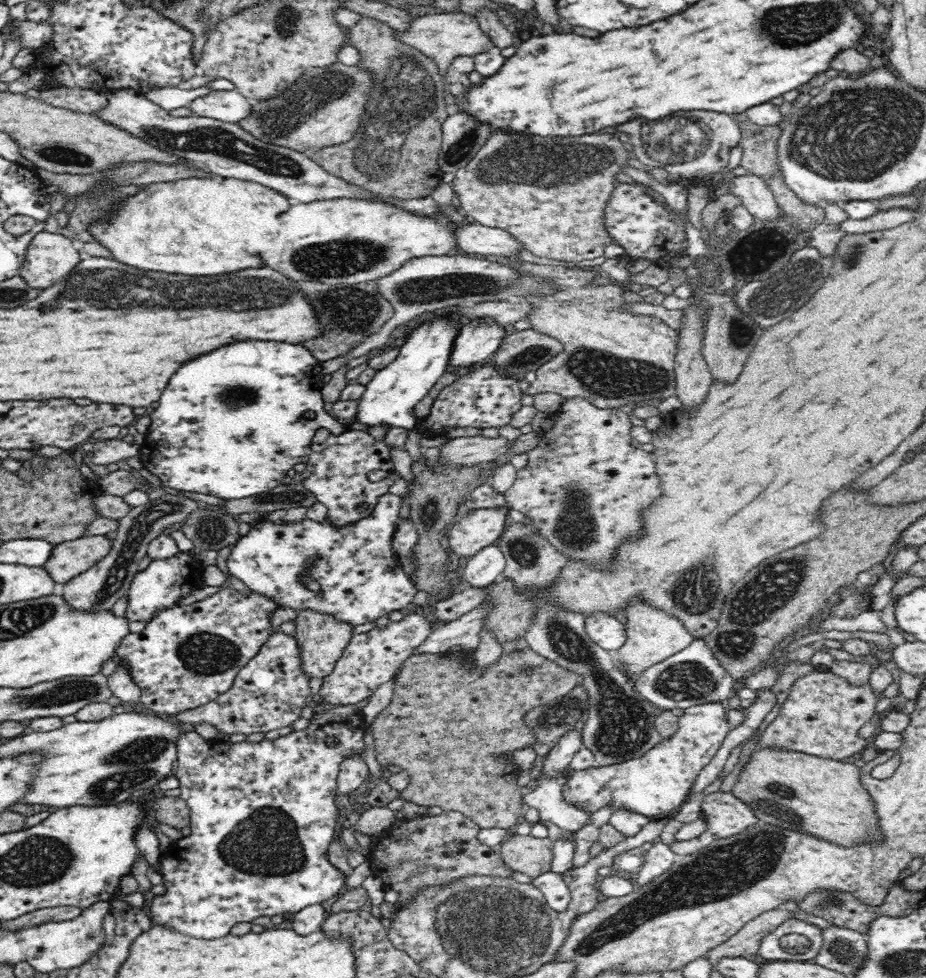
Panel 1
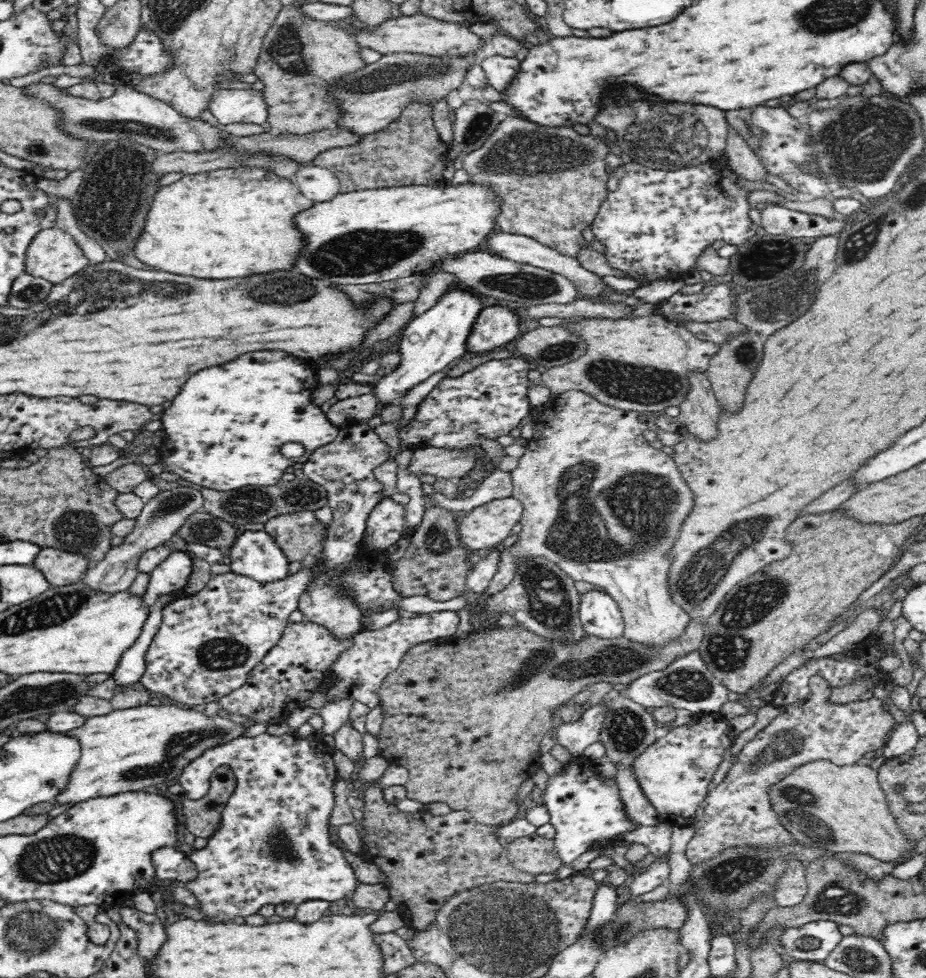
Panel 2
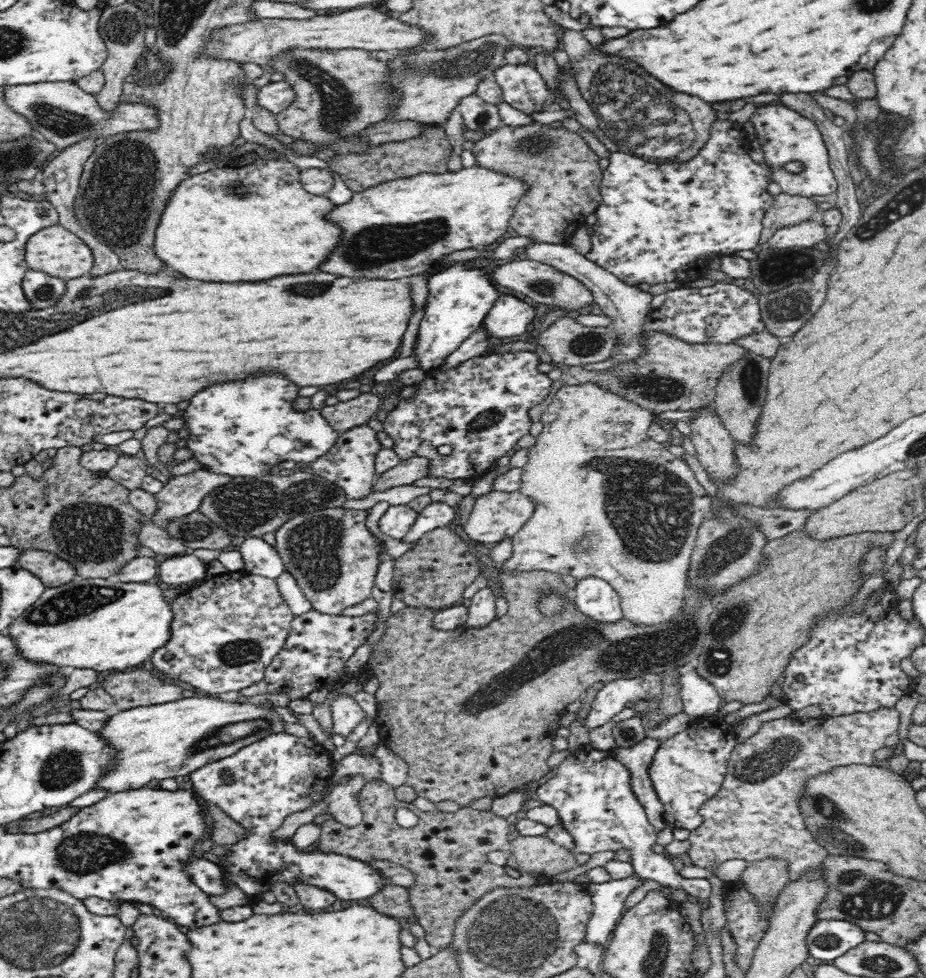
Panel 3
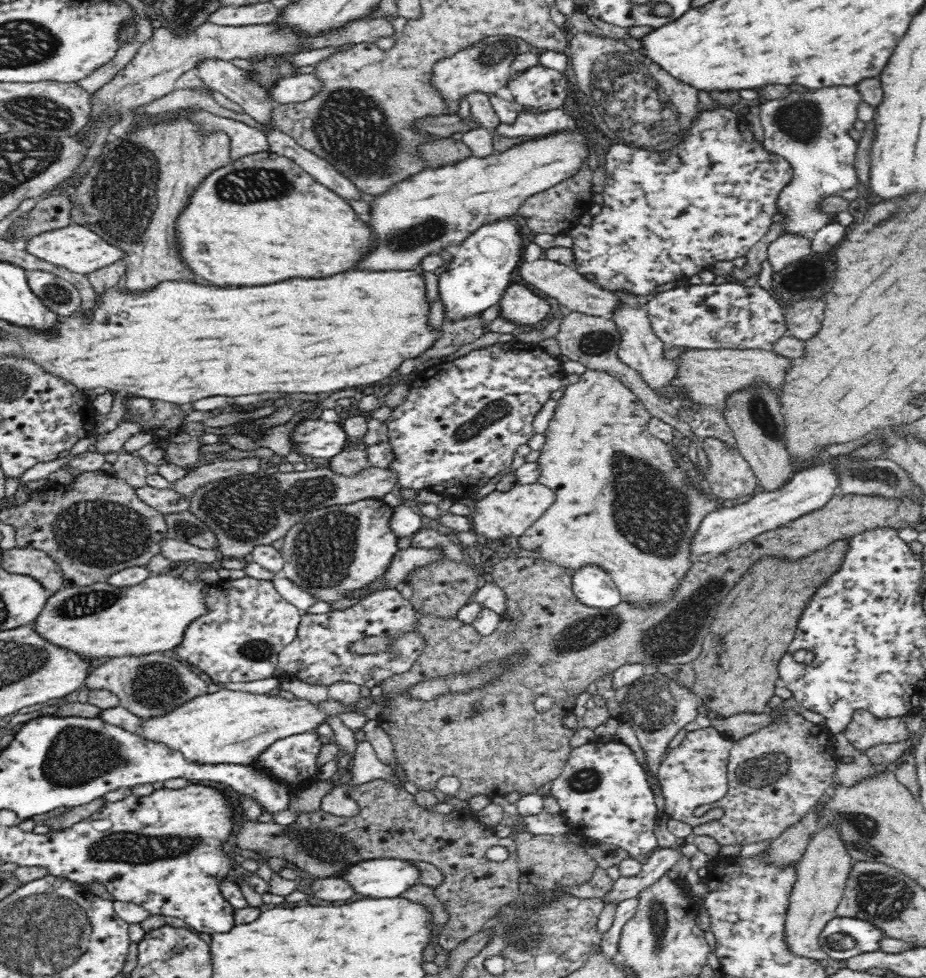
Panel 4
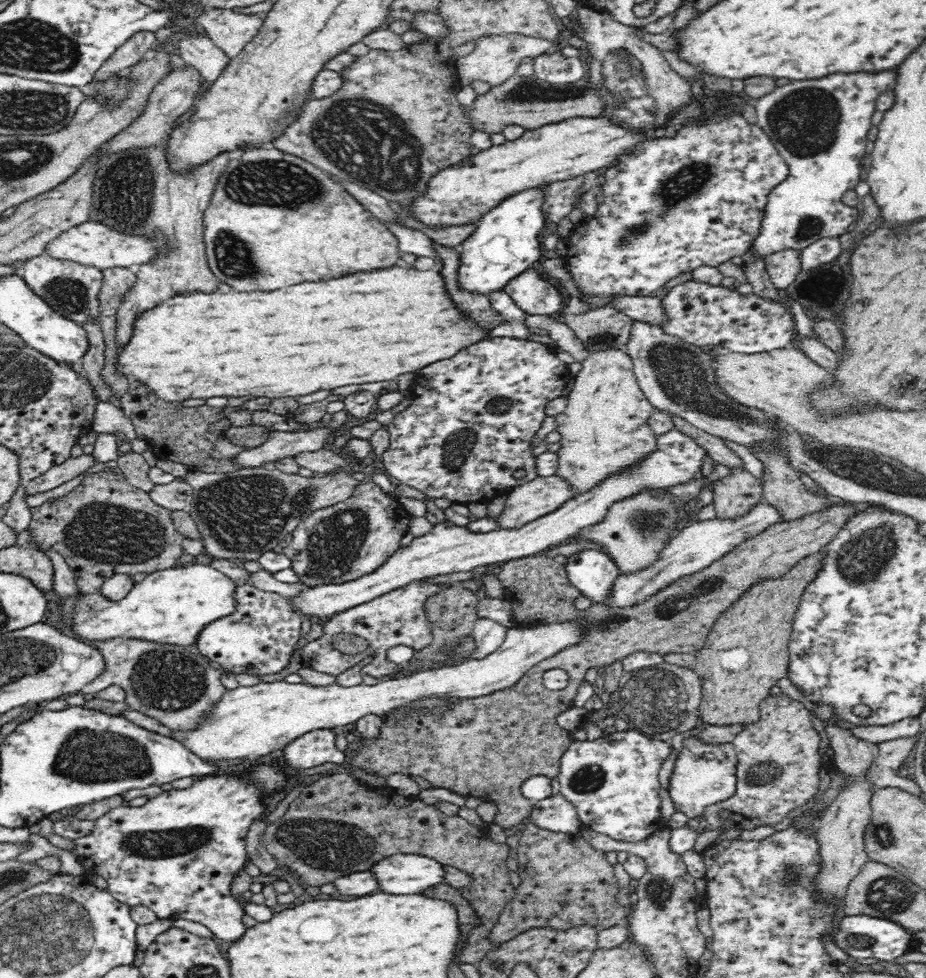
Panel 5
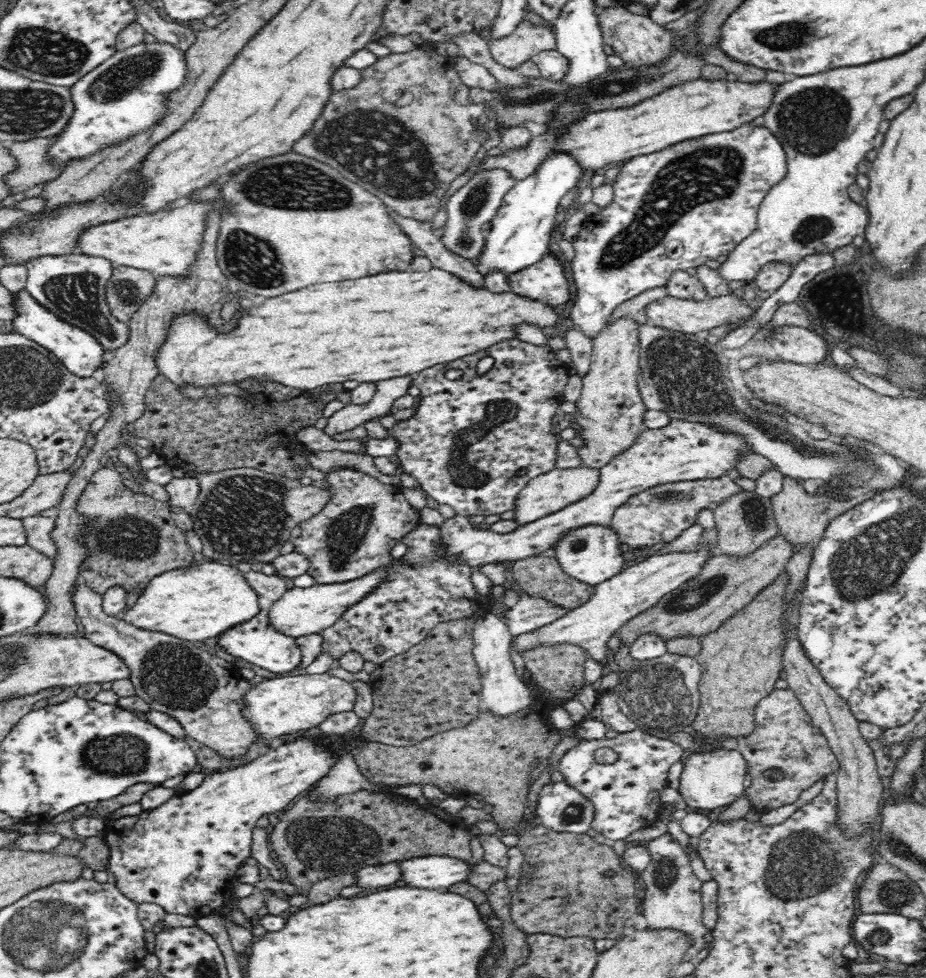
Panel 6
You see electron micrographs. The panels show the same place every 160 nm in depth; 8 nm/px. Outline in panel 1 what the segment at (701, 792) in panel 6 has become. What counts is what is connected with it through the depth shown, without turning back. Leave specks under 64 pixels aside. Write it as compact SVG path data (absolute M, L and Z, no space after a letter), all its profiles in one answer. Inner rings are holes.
M706 702L683 711L684 714L679 717L677 732L672 738L661 740L658 746L654 746L643 756L620 764L571 771L564 778L565 784L560 789L564 800L582 809L588 816L606 805L614 807L614 811L624 809L640 813L649 819L669 814L679 808L691 792L698 774L710 764L731 732L725 703Z

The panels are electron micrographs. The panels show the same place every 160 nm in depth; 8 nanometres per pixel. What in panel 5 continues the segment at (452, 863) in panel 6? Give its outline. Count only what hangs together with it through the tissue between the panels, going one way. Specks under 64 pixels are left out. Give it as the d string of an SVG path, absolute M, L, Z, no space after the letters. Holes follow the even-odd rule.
M394 854L376 862L369 871L376 879L376 892L392 895L418 895L444 878L436 859L416 854Z

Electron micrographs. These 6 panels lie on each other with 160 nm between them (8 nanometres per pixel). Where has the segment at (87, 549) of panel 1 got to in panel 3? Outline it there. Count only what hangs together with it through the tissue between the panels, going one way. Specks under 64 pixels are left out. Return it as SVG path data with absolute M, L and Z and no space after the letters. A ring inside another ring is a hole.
M23 549L16 566L35 574L47 588L68 584L77 575L69 562L45 550Z

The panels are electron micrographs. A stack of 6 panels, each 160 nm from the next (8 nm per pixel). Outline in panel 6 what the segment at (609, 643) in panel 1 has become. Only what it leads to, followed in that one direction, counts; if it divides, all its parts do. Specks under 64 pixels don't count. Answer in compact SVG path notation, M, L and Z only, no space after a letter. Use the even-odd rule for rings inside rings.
M588 525L567 532L556 543L555 557L569 577L595 587L624 570L623 547L612 526Z

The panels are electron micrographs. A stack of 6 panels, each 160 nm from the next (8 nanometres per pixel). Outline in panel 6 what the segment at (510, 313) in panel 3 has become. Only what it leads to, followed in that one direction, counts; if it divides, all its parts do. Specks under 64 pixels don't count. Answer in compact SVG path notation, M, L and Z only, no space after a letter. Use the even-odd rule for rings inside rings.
M547 254L536 265L507 276L514 294L558 308L570 299L570 286L562 263Z

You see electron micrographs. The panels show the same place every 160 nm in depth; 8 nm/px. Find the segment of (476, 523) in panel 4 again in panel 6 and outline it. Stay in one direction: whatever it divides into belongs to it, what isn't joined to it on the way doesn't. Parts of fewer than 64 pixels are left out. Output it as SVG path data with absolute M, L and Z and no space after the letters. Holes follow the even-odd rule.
M578 467L565 469L552 469L541 474L526 483L526 486L516 494L515 510L512 520L518 526L534 522L539 518L544 518L548 514L554 514L567 508L573 503L586 498L588 494L594 492L598 486L600 471L592 467Z

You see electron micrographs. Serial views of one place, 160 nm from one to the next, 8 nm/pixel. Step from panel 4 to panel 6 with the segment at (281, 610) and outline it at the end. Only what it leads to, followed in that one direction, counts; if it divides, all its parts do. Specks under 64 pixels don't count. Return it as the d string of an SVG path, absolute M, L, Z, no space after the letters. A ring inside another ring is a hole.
M259 604L258 607L260 610L256 616L252 616L250 620L240 622L240 624L228 628L226 632L218 634L216 644L235 658L264 668L264 670L275 673L294 670L302 658L301 648L296 642L296 638L278 632L269 621L269 608L264 608Z

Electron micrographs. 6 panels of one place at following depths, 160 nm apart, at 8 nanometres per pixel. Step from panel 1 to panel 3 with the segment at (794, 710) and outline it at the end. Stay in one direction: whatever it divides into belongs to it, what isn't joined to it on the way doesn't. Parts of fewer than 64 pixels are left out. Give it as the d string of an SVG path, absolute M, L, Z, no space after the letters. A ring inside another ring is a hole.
M883 707L882 709L870 712L854 712L853 714L844 715L842 717L826 717L817 712L813 712L812 718L810 719L796 720L792 719L792 716L788 716L774 721L764 722L756 734L748 738L744 744L737 744L734 748L727 764L727 774L720 791L700 807L699 814L702 816L703 821L698 828L690 830L690 834L687 838L690 843L690 850L688 850L684 859L688 864L696 865L706 870L717 868L722 862L733 859L740 859L749 862L749 864L760 860L784 860L786 861L786 873L788 873L786 885L800 880L806 873L817 869L829 854L822 846L819 846L819 844L815 842L812 833L808 832L806 825L804 825L804 817L800 815L798 798L805 793L805 783L815 775L832 771L835 768L834 766L850 764L872 765L873 753L876 752L876 750L895 746L899 742L897 734L898 726L900 726L900 714L892 707Z

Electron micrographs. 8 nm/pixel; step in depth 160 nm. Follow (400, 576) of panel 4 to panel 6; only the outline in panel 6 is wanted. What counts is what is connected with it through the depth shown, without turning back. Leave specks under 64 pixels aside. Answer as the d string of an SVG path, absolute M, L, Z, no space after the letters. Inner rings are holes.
M671 419L664 428L644 428L632 446L622 454L617 454L616 458L599 470L598 486L586 498L559 512L520 525L516 530L506 534L477 528L475 524L470 523L468 517L457 514L438 526L442 540L438 542L436 553L444 555L444 560L440 561L456 565L464 563L472 568L509 560L514 562L539 555L555 548L556 543L571 530L588 525L610 527L616 508L626 504L632 495L637 495L640 491L673 482L720 478L722 474L726 474L726 470L734 468L742 450L749 450L742 437L716 431L706 423ZM399 558L398 560L394 559L391 564L386 564L374 572L362 576L362 578L356 578L356 580L338 584L315 583L314 586L308 586L308 588L290 586L269 607L269 621L278 632L294 638L322 632L325 628L332 626L353 604L360 602L361 598L370 594L380 583L383 583L384 579L387 579L389 570L393 569L394 563L411 565L407 564L403 558Z

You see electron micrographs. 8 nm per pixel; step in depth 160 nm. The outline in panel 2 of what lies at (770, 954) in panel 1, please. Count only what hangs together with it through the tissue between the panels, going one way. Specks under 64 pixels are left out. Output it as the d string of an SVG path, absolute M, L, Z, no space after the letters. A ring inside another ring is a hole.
M814 921L785 929L777 946L796 961L822 962L842 936L834 921Z

